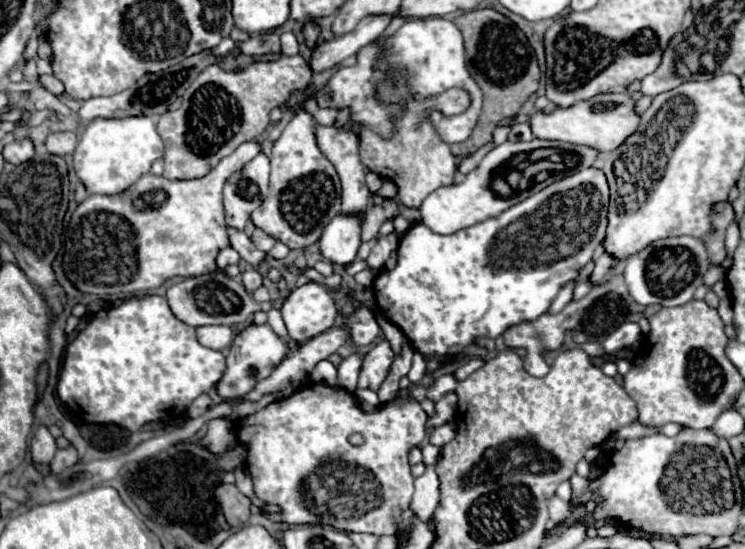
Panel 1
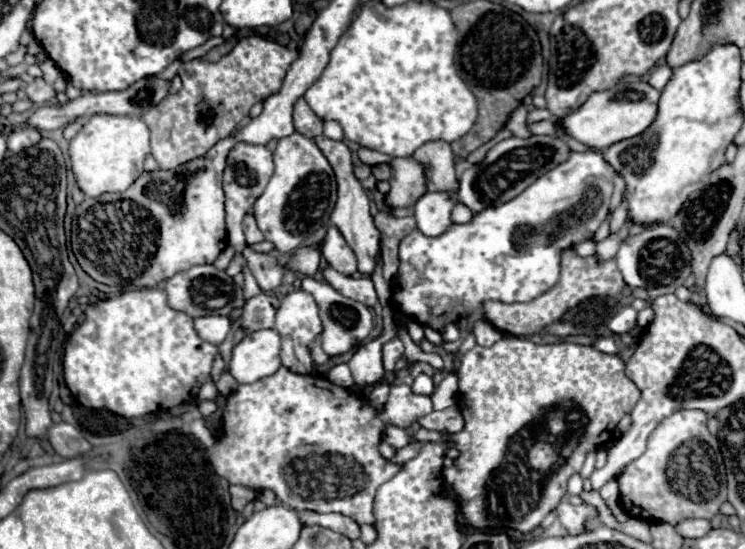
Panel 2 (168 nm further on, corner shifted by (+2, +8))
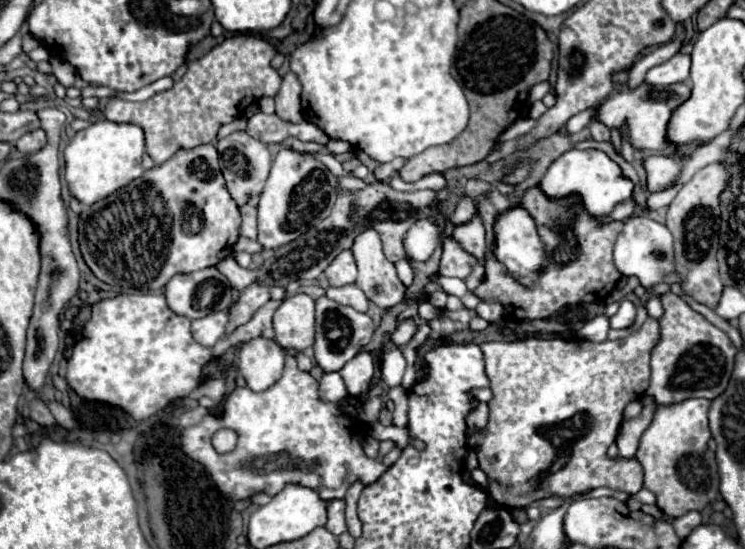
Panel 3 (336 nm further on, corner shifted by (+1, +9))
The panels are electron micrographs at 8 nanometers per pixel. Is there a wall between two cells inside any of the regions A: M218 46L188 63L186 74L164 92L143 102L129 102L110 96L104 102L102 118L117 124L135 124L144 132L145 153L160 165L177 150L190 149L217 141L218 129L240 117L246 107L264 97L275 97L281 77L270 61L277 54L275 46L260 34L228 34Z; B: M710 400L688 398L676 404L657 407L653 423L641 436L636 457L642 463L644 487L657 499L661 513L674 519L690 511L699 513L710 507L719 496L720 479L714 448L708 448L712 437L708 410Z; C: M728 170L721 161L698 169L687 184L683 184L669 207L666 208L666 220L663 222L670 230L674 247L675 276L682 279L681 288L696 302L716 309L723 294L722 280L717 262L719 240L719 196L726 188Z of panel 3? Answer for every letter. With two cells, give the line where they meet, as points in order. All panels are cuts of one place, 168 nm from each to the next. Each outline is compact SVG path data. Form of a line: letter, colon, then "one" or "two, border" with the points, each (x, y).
A: one
B: one
C: one

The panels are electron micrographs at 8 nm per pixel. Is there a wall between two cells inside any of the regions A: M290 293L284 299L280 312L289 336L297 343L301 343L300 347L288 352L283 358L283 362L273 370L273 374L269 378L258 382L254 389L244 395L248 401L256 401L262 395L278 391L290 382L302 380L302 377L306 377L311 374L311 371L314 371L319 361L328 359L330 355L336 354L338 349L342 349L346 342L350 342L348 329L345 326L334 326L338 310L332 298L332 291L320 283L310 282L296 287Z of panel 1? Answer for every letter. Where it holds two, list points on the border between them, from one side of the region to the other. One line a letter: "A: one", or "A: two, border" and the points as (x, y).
A: two, border (333, 326), (324, 329), (301, 343)

